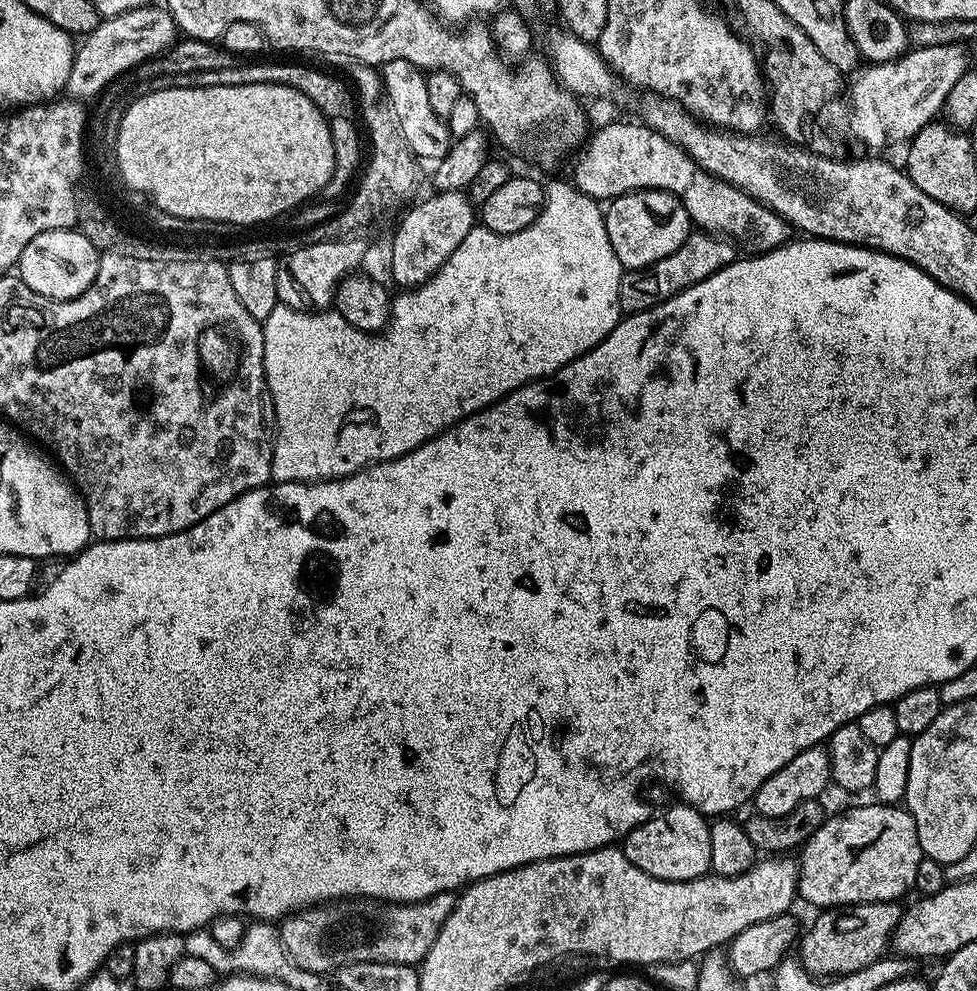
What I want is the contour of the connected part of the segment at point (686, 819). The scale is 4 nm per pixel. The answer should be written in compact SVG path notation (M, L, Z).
M676 802L673 808L665 812L649 815L645 824L640 824L630 835L622 841L622 851L638 870L650 874L654 878L663 880L697 880L699 876L709 875L712 863L710 862L710 834L712 829L703 812L683 802Z

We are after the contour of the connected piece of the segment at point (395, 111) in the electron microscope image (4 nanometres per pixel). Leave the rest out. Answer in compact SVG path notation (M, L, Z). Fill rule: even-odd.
M395 60L382 68L384 95L388 97L392 115L400 124L400 132L406 138L408 149L421 161L439 162L452 148L454 137L442 117L434 114L426 95L424 77L425 73L421 69L405 60Z

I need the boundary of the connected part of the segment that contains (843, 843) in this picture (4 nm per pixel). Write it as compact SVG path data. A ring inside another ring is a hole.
M872 802L872 804L860 804L857 808L848 808L837 816L829 815L822 826L814 835L802 845L798 852L798 896L801 901L813 904L816 910L838 908L846 904L869 904L870 902L882 902L883 900L899 901L912 888L916 875L920 872L922 857L918 846L918 830L914 830L914 818L908 814L907 808L895 804Z

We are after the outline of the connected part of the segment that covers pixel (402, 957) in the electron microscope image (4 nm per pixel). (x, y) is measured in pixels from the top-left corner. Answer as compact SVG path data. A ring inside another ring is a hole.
M456 892L434 894L415 904L393 904L378 900L349 898L301 908L279 921L280 938L293 964L321 974L362 962L419 965L426 958L438 930L456 908Z

